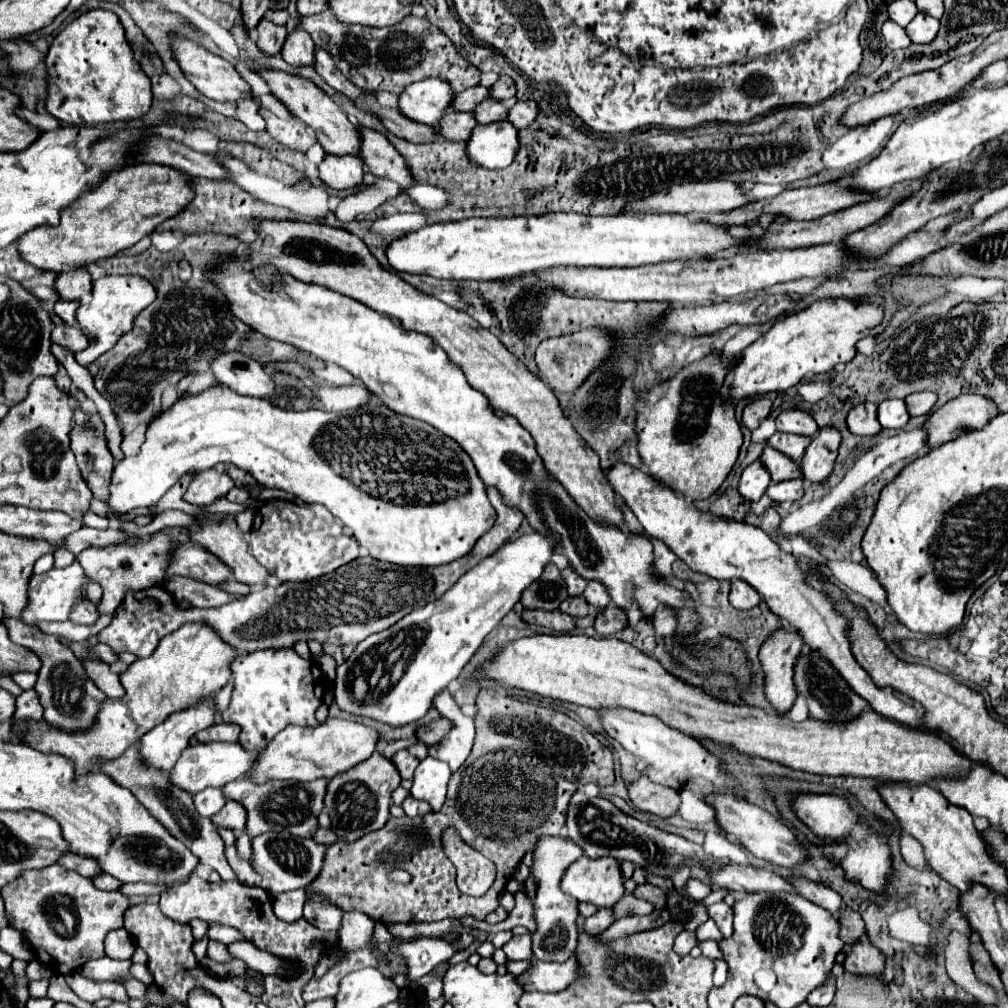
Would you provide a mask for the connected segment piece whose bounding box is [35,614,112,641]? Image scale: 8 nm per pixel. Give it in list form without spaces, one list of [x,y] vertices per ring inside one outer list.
[[[112,614],[102,615],[96,621],[96,624],[92,626],[87,625],[75,625],[71,621],[63,621],[63,623],[35,623],[35,627],[41,631],[41,633],[47,633],[47,635],[61,635],[65,639],[73,639],[73,641],[79,641],[79,639],[87,639],[89,635],[96,635],[105,627],[107,627],[112,620]]]

